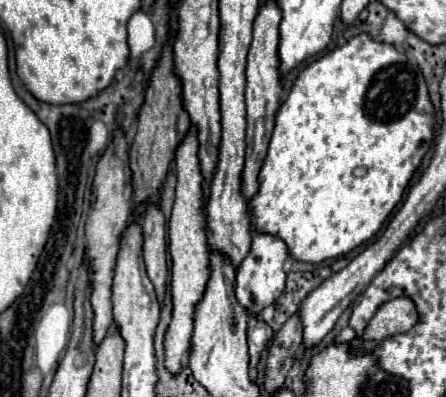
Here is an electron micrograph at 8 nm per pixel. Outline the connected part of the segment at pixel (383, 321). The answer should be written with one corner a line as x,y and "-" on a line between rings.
410,297
390,299
378,307
378,311
366,325
360,339
380,343
382,339
388,339
392,335
410,331
410,327
414,327
416,321
418,321
418,313

